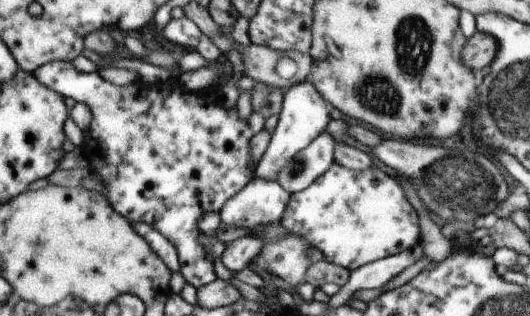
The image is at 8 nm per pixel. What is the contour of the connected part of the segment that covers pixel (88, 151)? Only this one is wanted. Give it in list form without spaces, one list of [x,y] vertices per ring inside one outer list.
[[[50,62],[39,67],[34,74],[44,85],[47,85],[49,89],[56,90],[57,93],[60,93],[65,98],[72,98],[76,103],[81,102],[91,107],[92,123],[90,123],[87,134],[85,134],[85,144],[82,146],[83,154],[88,158],[90,163],[89,166],[92,167],[92,171],[94,171],[95,174],[98,174],[108,184],[109,190],[105,193],[107,193],[111,205],[115,210],[120,212],[130,222],[144,222],[145,224],[148,224],[162,235],[164,239],[167,239],[177,251],[177,261],[179,265],[178,267],[174,267],[174,269],[177,269],[185,281],[192,285],[192,287],[197,289],[208,285],[210,282],[218,281],[219,279],[217,279],[214,274],[212,262],[207,258],[204,249],[198,245],[196,241],[196,237],[198,233],[200,233],[198,221],[200,215],[204,212],[220,211],[224,202],[226,202],[228,198],[231,198],[237,191],[242,190],[253,177],[252,170],[249,168],[249,141],[253,136],[253,133],[248,127],[247,122],[239,118],[235,109],[225,111],[220,107],[219,103],[206,101],[206,97],[210,91],[199,93],[199,91],[186,90],[184,87],[181,89],[170,89],[170,91],[168,91],[168,85],[166,85],[166,83],[164,83],[162,89],[160,89],[160,87],[156,87],[155,84],[144,83],[139,79],[134,84],[130,85],[114,85],[114,83],[110,83],[105,77],[102,77],[99,72],[87,74],[78,71],[76,67],[74,67],[73,62]]]

